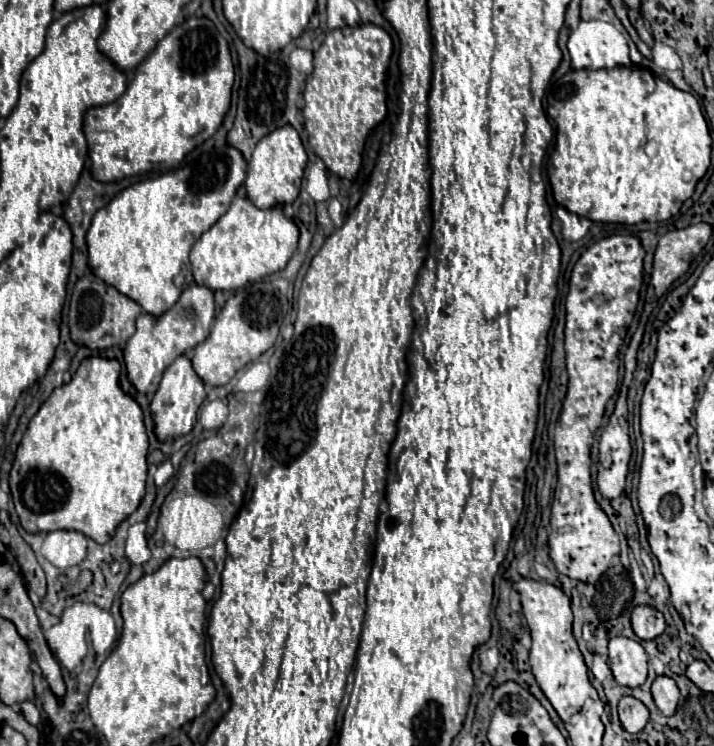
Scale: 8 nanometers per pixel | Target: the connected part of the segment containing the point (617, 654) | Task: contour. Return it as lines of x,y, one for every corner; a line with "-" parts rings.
615,636
609,640
609,664
621,686
639,688
647,680
647,652
631,638

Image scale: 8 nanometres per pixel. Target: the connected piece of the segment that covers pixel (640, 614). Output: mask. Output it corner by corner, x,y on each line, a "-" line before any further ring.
637,606
631,614
631,622
633,622
633,632
641,640
653,640
661,636
665,630
663,614
651,606

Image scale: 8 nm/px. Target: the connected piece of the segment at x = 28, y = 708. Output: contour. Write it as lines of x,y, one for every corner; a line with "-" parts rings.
27,700
27,702
19,704
19,706
21,706
21,712
23,712
23,716
25,716
25,720
27,720
29,724
41,726
41,712
39,712
39,708
37,708
31,700

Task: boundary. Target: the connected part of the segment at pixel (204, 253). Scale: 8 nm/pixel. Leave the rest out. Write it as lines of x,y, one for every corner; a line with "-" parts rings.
235,198
231,202
231,208
217,220
213,228
209,228
191,248
191,268
193,278
197,284
207,286
211,290
237,290
261,280
265,276
275,274
283,270
291,258
291,254
297,250
299,242
299,228
293,218
287,218
283,212
283,206
273,206
267,210
257,208
249,198

